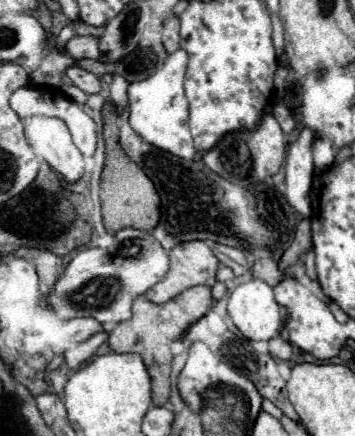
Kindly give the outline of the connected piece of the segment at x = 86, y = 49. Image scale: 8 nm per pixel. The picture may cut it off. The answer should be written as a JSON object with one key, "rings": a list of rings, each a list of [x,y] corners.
{"rings":[[[89,36],[71,38],[61,50],[75,60],[79,60],[79,58],[99,58],[97,38],[89,38]]]}

